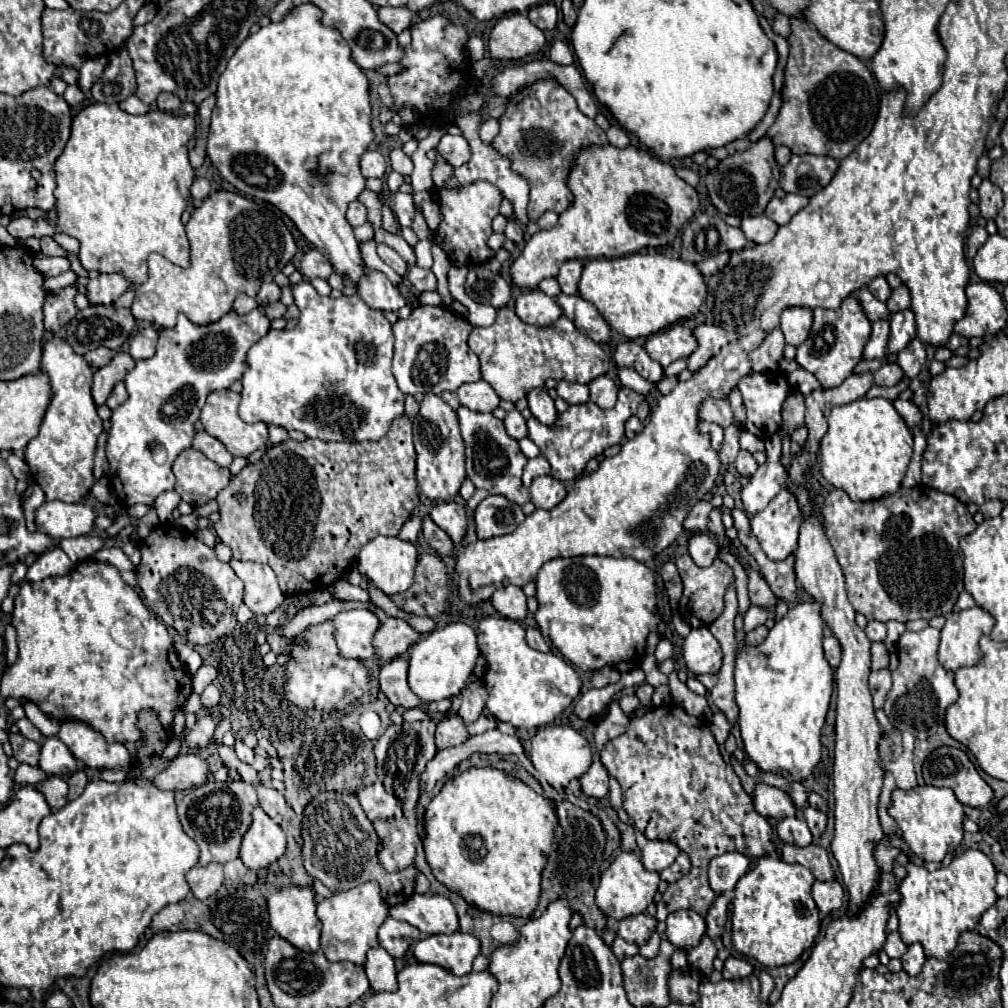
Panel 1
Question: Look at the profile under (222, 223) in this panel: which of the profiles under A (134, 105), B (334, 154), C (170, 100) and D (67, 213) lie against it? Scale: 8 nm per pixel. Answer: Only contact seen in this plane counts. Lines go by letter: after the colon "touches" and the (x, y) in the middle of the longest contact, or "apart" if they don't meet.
A: apart
B: touches (244, 195)
C: apart
D: touches (165, 258)

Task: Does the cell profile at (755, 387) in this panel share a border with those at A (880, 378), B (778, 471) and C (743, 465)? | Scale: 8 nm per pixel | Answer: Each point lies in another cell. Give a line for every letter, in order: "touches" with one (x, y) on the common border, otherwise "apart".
A: apart
B: touches (771, 435)
C: apart

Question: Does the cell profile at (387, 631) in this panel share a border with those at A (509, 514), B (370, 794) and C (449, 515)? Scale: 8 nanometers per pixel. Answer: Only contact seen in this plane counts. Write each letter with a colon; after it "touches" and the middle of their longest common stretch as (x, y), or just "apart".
A: apart
B: apart
C: apart

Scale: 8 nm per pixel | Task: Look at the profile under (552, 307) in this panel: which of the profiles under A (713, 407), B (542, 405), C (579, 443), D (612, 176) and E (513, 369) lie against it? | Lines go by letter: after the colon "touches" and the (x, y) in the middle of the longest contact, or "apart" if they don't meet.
A: apart
B: apart
C: apart
D: touches (527, 289)
E: touches (529, 323)

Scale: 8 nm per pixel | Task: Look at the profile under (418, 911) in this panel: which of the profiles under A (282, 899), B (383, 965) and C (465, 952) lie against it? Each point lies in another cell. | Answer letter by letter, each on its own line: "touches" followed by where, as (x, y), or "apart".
A: apart
B: apart
C: touches (440, 933)

